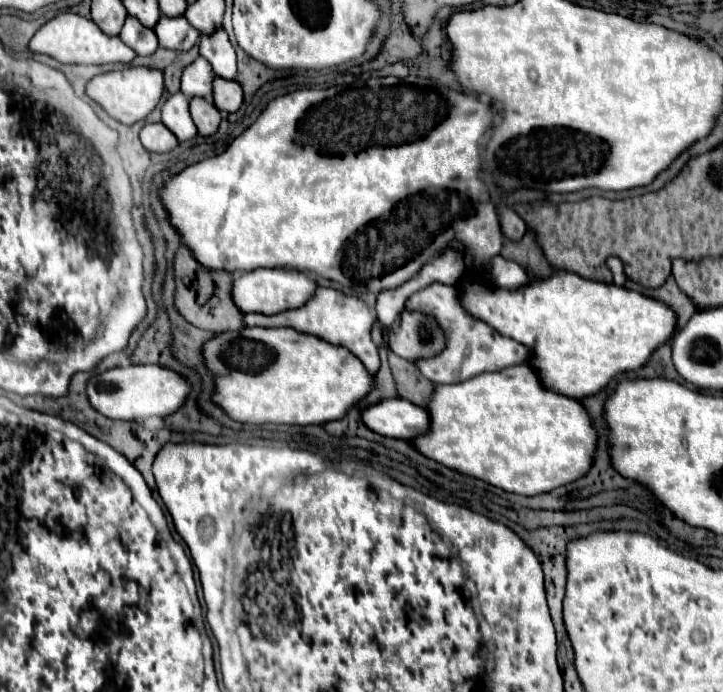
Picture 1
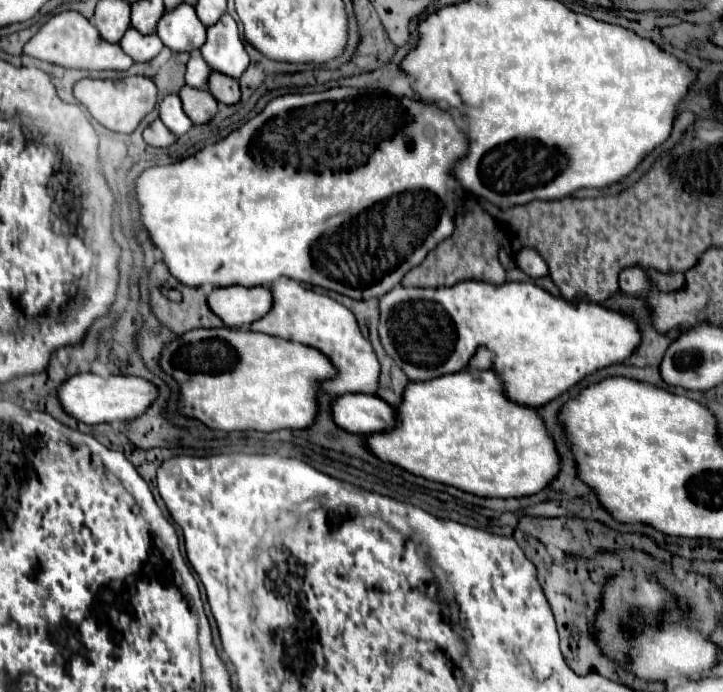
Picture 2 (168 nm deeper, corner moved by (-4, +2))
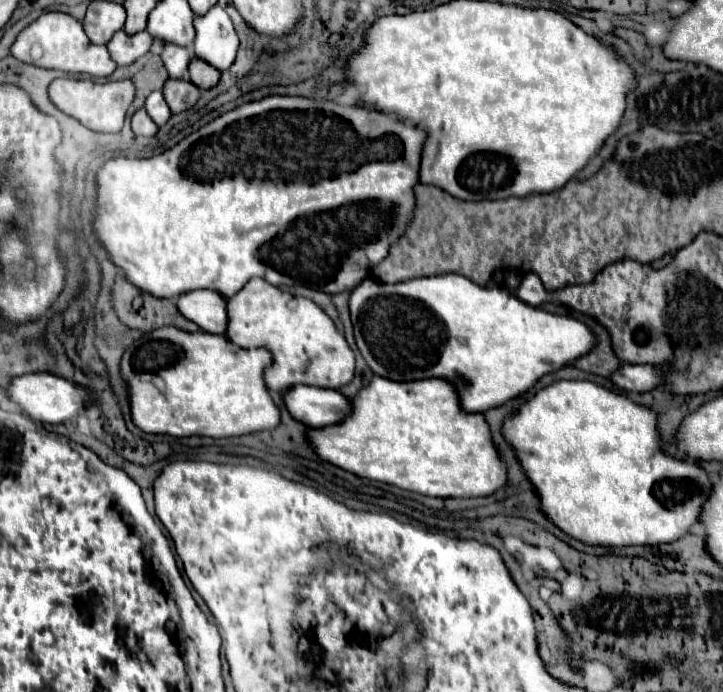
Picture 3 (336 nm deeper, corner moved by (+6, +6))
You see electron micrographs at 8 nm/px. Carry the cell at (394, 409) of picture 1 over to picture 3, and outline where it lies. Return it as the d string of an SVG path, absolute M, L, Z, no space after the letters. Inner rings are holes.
M293 387L285 393L289 413L311 429L329 427L345 421L351 411L351 399L333 389L319 387Z

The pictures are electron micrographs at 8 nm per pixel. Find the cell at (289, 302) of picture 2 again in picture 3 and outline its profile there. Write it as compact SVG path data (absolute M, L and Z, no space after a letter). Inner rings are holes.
M251 279L229 299L229 325L225 335L237 347L249 349L259 345L273 351L273 367L265 371L265 381L271 391L285 391L295 385L339 389L355 375L355 355L333 319L311 299L293 297L265 279Z

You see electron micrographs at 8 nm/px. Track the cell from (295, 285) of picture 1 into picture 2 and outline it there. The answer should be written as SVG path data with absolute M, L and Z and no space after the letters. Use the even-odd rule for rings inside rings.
M213 287L207 295L207 305L225 327L245 327L271 309L271 291L265 287Z

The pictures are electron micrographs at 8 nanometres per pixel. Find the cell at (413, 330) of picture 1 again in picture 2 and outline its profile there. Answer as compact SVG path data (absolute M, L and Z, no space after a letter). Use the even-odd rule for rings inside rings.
M459 281L451 287L433 287L433 289L431 287L423 289L423 287L401 287L399 285L379 299L379 339L381 339L381 345L383 345L385 353L397 363L397 367L407 375L409 381L429 381L429 379L441 377L445 373L463 371L469 365L475 351L483 345L493 355L493 367L491 369L499 371L499 375L503 375L503 383L507 383L507 395L511 395L511 399L515 399L515 403L527 403L529 407L541 407L541 405L549 403L551 399L555 399L557 395L565 393L569 387L579 383L585 375L591 375L595 369L603 369L603 367L625 361L641 341L633 317L609 311L609 309L605 309L601 305L595 305L595 303L587 303L587 299L579 299L579 303L569 303L563 297L553 297L551 293L543 291L541 287L537 287L531 281L529 283L517 281L517 283L503 283L503 285L491 285L491 283L485 283L485 281Z

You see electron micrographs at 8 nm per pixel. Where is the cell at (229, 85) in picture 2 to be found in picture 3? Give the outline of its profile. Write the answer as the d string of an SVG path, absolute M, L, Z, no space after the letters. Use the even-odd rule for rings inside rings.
M193 59L189 63L189 75L191 75L191 81L203 91L215 87L219 83L219 77L221 77L221 73L215 67L211 67L209 63L205 63L201 59Z

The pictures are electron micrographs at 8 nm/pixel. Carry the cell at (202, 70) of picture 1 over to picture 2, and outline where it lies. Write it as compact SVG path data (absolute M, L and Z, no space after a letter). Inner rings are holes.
M193 51L193 53L191 53L191 59L189 59L189 63L187 63L185 83L187 83L189 87L203 89L203 87L207 85L209 73L211 73L211 67L205 63L205 59L201 57L201 53L199 53L199 51Z

